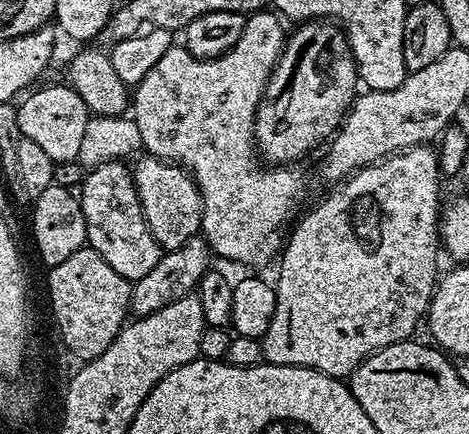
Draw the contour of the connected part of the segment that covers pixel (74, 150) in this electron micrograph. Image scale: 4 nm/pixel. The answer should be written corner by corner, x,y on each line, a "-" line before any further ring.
68,84
45,85
42,89
36,89
24,98
26,101
22,105
16,106
22,138
35,143
46,155
51,155
54,163
76,162
83,147
83,131
87,131
87,123
91,116
89,108

